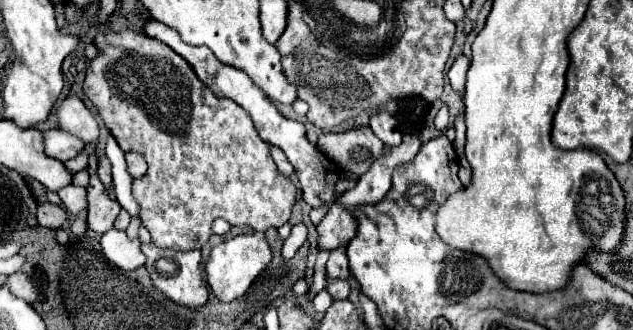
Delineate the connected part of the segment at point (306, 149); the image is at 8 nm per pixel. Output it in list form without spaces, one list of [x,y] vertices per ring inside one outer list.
[[[147,21],[145,25],[145,35],[149,37],[155,37],[159,41],[163,41],[165,45],[169,45],[175,53],[179,53],[185,61],[189,61],[189,65],[195,69],[197,77],[209,85],[217,97],[229,97],[233,99],[237,105],[241,105],[245,109],[245,113],[253,119],[259,135],[263,141],[271,143],[271,145],[277,145],[289,159],[289,163],[295,167],[295,173],[299,177],[299,183],[301,183],[301,189],[303,189],[303,199],[307,205],[311,207],[319,207],[323,203],[336,203],[338,197],[335,196],[335,181],[339,179],[341,171],[337,169],[337,165],[333,165],[313,143],[309,143],[305,139],[305,127],[303,123],[299,121],[291,121],[291,119],[285,119],[277,109],[275,105],[267,99],[267,95],[243,73],[243,71],[237,71],[235,67],[229,67],[225,63],[221,63],[207,47],[195,47],[195,45],[187,45],[181,41],[179,33],[173,31],[171,27],[165,27],[163,23],[159,21]]]

